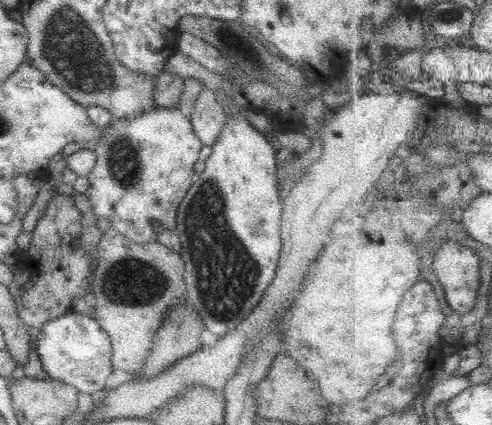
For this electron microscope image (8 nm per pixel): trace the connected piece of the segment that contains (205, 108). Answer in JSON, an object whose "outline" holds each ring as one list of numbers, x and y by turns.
{"outline":[[208,86,202,87,202,92,196,97,190,113,189,121,194,134,204,146,214,144,222,125,226,123,226,115,214,95]]}

